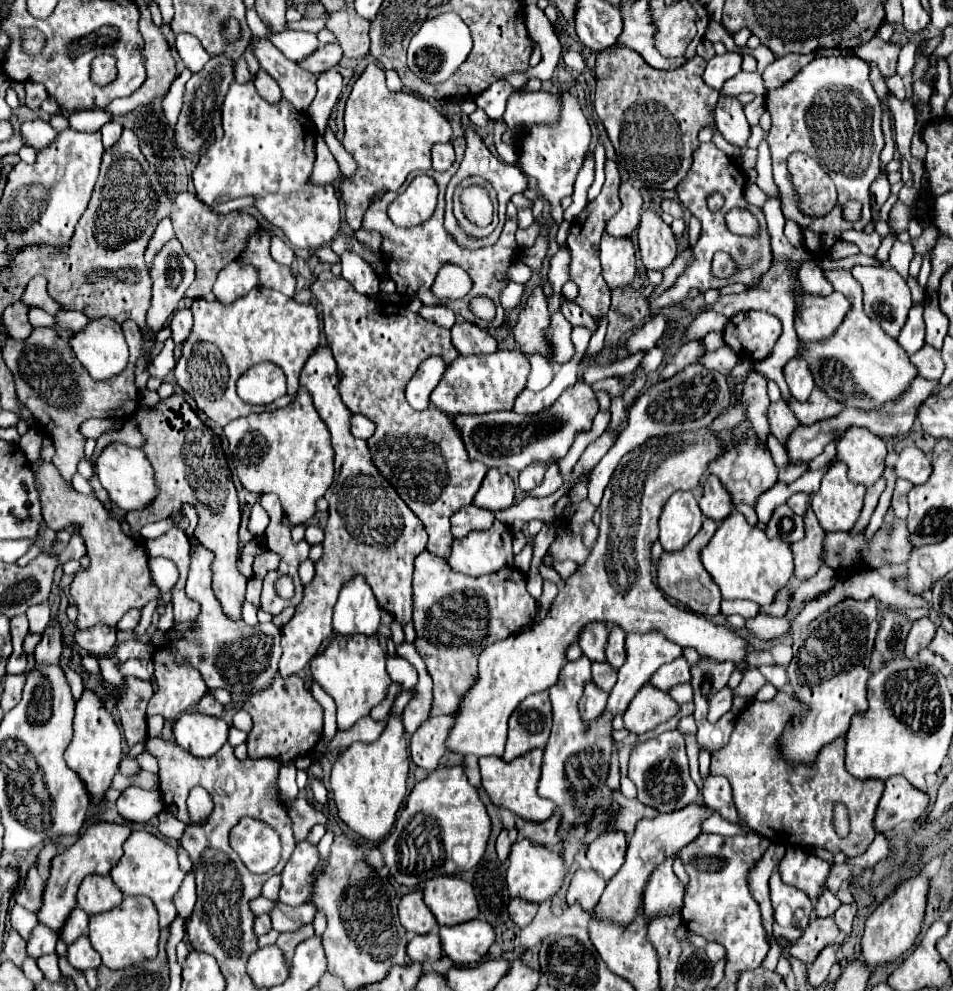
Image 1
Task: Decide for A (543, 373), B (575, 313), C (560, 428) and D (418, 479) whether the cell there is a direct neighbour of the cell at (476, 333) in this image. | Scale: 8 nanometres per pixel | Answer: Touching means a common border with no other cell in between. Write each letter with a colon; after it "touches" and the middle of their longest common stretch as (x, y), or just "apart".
A: apart
B: apart
C: apart
D: touches (453, 343)

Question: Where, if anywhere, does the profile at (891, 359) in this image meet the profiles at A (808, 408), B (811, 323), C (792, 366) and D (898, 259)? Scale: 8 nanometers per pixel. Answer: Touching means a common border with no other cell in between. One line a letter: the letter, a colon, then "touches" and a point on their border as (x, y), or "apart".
A: touches (830, 397)
B: touches (840, 324)
C: touches (809, 370)
D: apart

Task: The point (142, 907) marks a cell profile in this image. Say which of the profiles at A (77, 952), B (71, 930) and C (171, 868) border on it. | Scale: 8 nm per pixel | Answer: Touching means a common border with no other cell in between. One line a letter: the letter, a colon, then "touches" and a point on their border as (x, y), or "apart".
A: touches (94, 949)
B: touches (87, 924)
C: touches (152, 903)

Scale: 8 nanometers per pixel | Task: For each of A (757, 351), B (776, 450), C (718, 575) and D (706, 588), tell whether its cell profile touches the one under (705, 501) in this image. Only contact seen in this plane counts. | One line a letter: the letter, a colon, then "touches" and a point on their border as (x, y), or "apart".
A: apart
B: apart
C: touches (725, 517)
D: touches (711, 518)

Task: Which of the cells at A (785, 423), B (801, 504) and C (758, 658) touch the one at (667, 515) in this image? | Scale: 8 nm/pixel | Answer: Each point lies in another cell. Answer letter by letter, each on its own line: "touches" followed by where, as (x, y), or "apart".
A: apart
B: apart
C: apart

